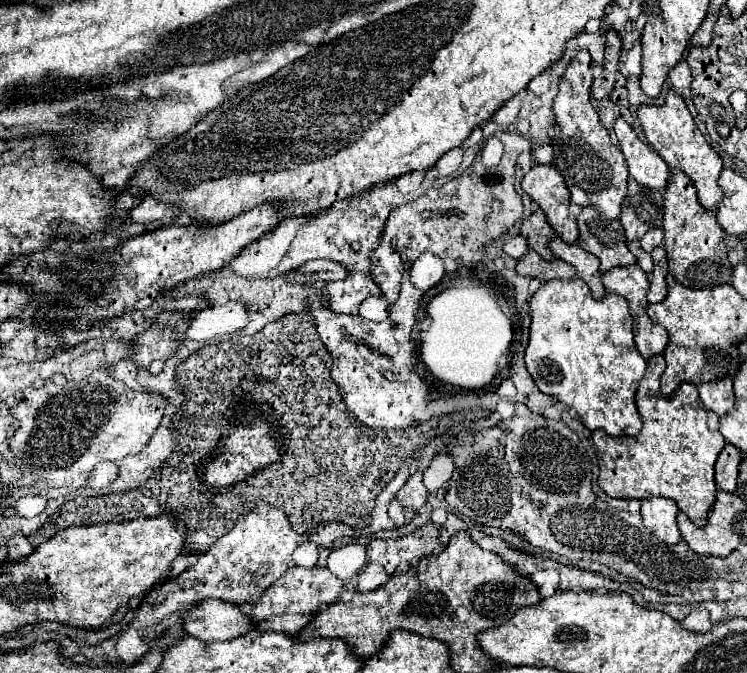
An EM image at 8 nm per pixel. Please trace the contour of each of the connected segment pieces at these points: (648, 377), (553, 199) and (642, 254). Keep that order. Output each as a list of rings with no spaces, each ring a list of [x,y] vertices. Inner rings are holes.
[[[661,354],[647,362],[647,372],[637,388],[637,406],[643,430],[637,436],[607,436],[603,430],[591,434],[599,458],[599,488],[611,498],[653,498],[663,496],[677,502],[695,526],[707,524],[707,514],[715,502],[715,460],[725,446],[719,434],[719,418],[699,402],[695,384],[681,384],[677,394],[663,396],[659,390],[665,358]]]
[[[535,164],[521,182],[523,190],[545,212],[547,222],[553,226],[559,238],[567,244],[575,244],[579,238],[577,220],[569,214],[569,190],[565,178],[553,164]]]
[[[635,240],[635,242],[629,242],[629,250],[631,250],[631,254],[637,258],[637,264],[649,274],[649,272],[653,270],[653,258],[651,258],[651,254],[647,254],[647,252],[639,246],[637,240]]]

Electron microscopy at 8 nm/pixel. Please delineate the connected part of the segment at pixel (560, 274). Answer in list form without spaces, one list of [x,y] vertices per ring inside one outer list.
[[[529,250],[523,258],[519,258],[517,274],[531,276],[531,278],[537,278],[541,282],[571,280],[571,278],[575,278],[575,268],[571,264],[559,260],[559,258],[545,260],[539,254],[535,254],[535,250]]]

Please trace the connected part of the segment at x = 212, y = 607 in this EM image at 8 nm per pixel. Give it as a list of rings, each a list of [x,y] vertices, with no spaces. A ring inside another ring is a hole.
[[[203,600],[197,608],[185,612],[183,628],[187,634],[203,640],[235,640],[241,634],[247,634],[257,628],[257,620],[253,620],[241,606],[223,602],[223,600]]]

